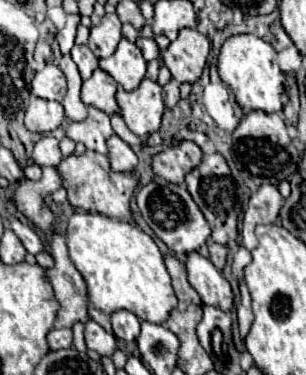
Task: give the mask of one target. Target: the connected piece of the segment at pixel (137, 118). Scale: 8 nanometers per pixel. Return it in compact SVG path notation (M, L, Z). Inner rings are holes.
M144 79L134 91L124 91L118 87L116 101L120 107L120 117L134 135L148 135L160 127L164 113L164 103L160 103L160 85L156 81Z

